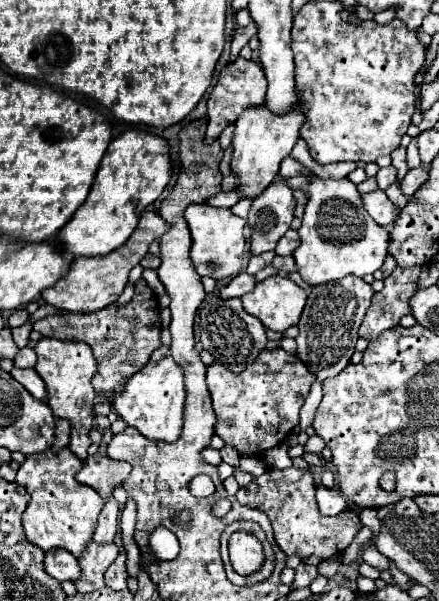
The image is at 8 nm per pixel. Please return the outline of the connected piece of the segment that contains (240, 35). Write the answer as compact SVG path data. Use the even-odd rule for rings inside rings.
M249 23L249 27L235 31L233 35L233 43L231 43L231 63L239 57L239 51L249 43L249 39L255 37L255 23Z

